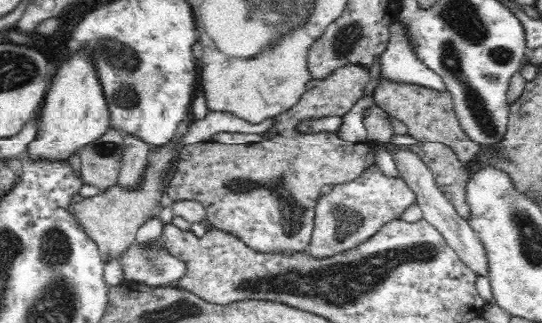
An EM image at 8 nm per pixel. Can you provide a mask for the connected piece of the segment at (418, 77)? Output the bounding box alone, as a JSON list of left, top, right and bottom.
[378,21,446,92]

